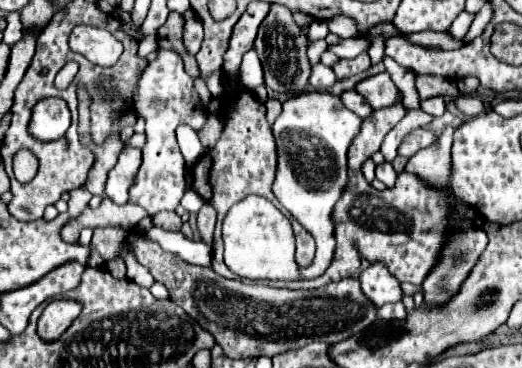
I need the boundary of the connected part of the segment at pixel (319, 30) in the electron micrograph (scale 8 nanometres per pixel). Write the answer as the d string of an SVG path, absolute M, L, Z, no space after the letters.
M315 20L315 22L311 22L311 25L308 27L306 36L309 42L315 42L315 40L323 40L327 34L329 34L327 22L325 22L325 20Z

